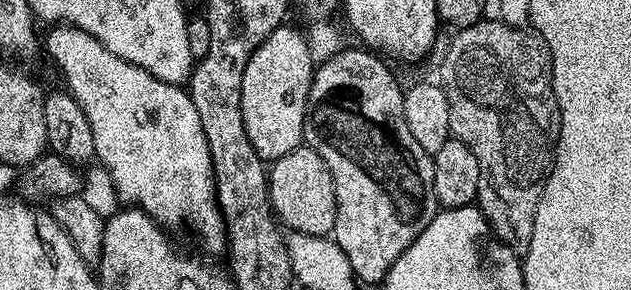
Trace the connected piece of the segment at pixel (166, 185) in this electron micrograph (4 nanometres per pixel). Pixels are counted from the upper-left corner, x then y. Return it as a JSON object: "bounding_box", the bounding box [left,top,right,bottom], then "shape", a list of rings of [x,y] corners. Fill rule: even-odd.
{"bounding_box":[44,23,227,253],"shape":[[[61,23],[47,29],[50,30],[44,33],[44,53],[46,49],[47,55],[58,64],[58,69],[62,72],[63,79],[66,80],[65,88],[76,99],[76,103],[80,103],[84,115],[88,115],[88,127],[92,127],[92,139],[94,140],[94,156],[99,162],[102,160],[102,165],[106,168],[106,173],[110,176],[110,181],[114,184],[114,189],[118,192],[118,197],[122,200],[122,203],[144,210],[157,225],[162,226],[171,235],[177,235],[177,233],[182,233],[187,229],[194,236],[195,243],[206,253],[218,253],[221,249],[223,252],[227,248],[226,225],[222,222],[222,213],[218,209],[218,198],[214,195],[212,155],[204,135],[204,129],[200,123],[200,113],[196,111],[196,103],[192,103],[189,92],[182,85],[164,83],[148,71],[112,55],[112,51],[108,51],[108,47],[104,47],[104,43],[92,39],[92,35],[88,35],[88,31],[80,31],[76,27]]]}

